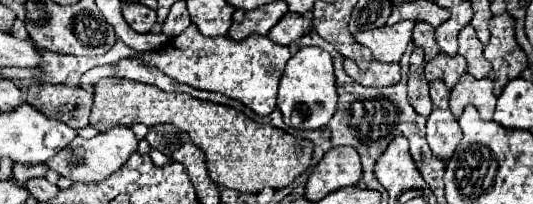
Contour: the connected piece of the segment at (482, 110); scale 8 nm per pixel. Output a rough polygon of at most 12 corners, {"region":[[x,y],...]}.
{"region":[[464,73],[450,93],[450,111],[460,117],[472,103],[492,121],[496,97],[492,79]]}

